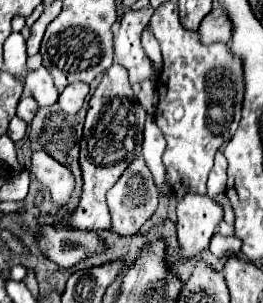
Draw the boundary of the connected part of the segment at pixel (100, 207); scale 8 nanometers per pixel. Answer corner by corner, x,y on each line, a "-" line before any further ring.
113,63
113,67
103,75
99,87
91,95
89,111
83,129
83,141
79,151
79,165
83,173
83,193
79,197
77,209
67,217
67,225
87,231
111,231
111,217
105,203
105,193
117,183
127,165
141,155
143,143
143,123
145,109
137,101
127,71

